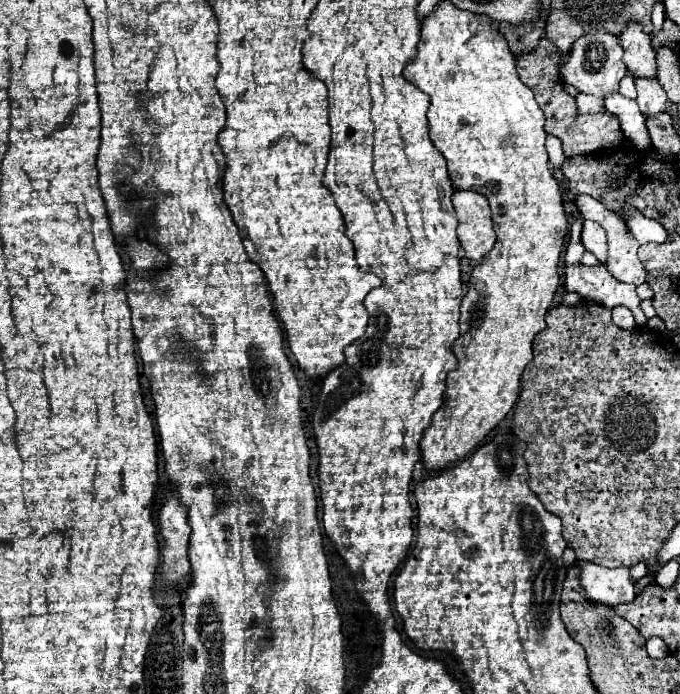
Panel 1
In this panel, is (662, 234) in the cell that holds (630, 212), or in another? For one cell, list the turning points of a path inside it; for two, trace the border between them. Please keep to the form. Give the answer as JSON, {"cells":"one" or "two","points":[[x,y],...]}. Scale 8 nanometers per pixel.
{"cells":"one","points":[[645,226]]}

